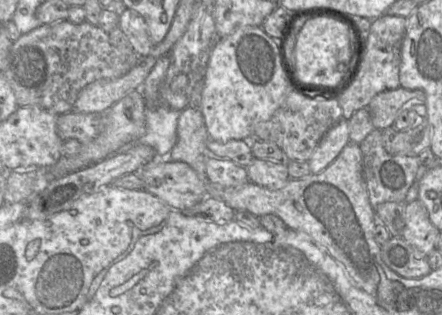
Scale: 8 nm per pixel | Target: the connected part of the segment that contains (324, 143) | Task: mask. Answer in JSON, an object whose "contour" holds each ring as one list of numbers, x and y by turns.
{"contour":[[341,119,320,141,309,159,311,174,318,174,326,169,350,142,348,120]]}

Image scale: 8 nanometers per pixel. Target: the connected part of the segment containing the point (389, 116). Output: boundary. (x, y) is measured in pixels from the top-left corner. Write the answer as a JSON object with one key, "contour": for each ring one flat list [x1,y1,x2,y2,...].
{"contour":[[400,86,395,90,377,94,367,107,375,129,384,130,392,127,398,113,410,104,411,100,420,100,425,103,425,93,421,90,411,91]]}

